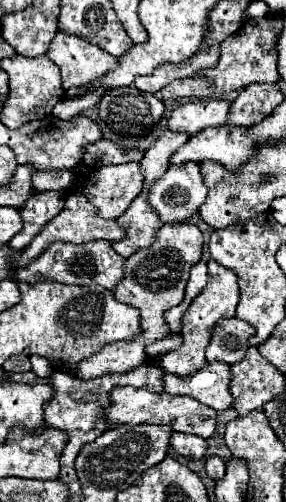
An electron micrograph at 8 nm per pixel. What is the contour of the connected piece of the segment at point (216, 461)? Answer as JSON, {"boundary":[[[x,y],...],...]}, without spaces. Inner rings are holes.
{"boundary":[[[210,456],[206,460],[206,472],[208,472],[210,478],[220,480],[224,476],[224,472],[226,472],[226,462],[220,456]]]}

